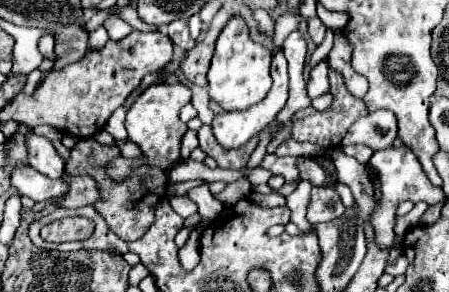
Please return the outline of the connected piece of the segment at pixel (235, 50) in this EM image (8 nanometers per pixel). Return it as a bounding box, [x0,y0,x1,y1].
[207,17,271,111]

